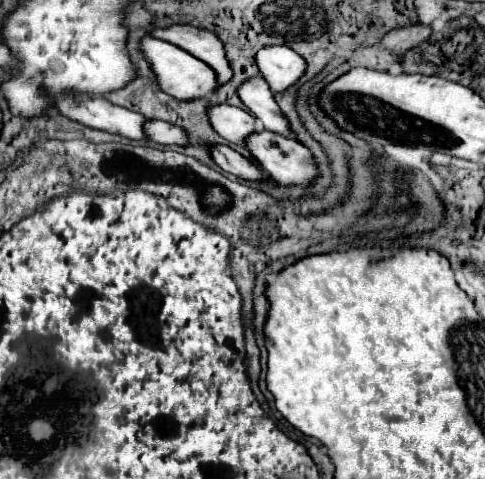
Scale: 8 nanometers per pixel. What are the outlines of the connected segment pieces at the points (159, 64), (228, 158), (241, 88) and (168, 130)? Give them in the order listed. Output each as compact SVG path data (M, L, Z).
M142 37L140 39L140 53L144 57L144 61L150 65L150 69L154 71L156 75L156 81L160 85L160 89L180 101L190 101L190 99L196 99L196 97L202 97L202 95L208 95L210 91L214 91L214 87L218 85L216 81L216 75L214 71L200 59L192 57L190 53L186 53L184 49L178 49L176 45L168 43L168 41L162 41L162 39L156 39L156 37Z
M208 145L208 153L214 159L214 163L226 171L226 173L234 173L242 179L262 179L262 171L248 159L244 159L240 153L236 153L234 149L230 149L228 145Z
M254 75L238 85L238 97L248 107L248 111L254 113L256 119L262 121L262 125L270 131L276 131L280 135L292 137L288 129L288 121L282 115L280 107L274 101L274 95L268 87L268 83L262 79L262 75Z
M146 121L146 135L150 135L150 141L162 143L162 145L188 145L188 137L180 127L172 127L166 121Z

